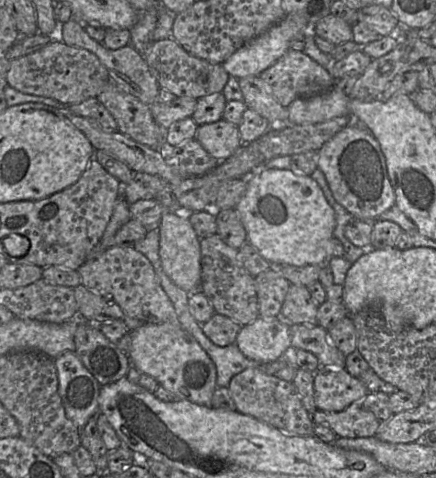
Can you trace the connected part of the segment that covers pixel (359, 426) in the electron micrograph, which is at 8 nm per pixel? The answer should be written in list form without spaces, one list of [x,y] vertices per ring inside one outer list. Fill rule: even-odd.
[[[368,392],[340,412],[316,410],[311,415],[314,424],[330,428],[337,438],[375,437],[379,426],[392,416],[389,395]]]

